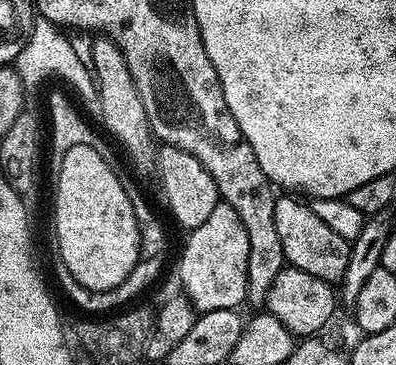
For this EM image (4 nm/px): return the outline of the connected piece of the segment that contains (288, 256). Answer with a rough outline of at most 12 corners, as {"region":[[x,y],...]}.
{"region":[[275,199],[286,265],[336,285],[350,241],[308,203]]}

